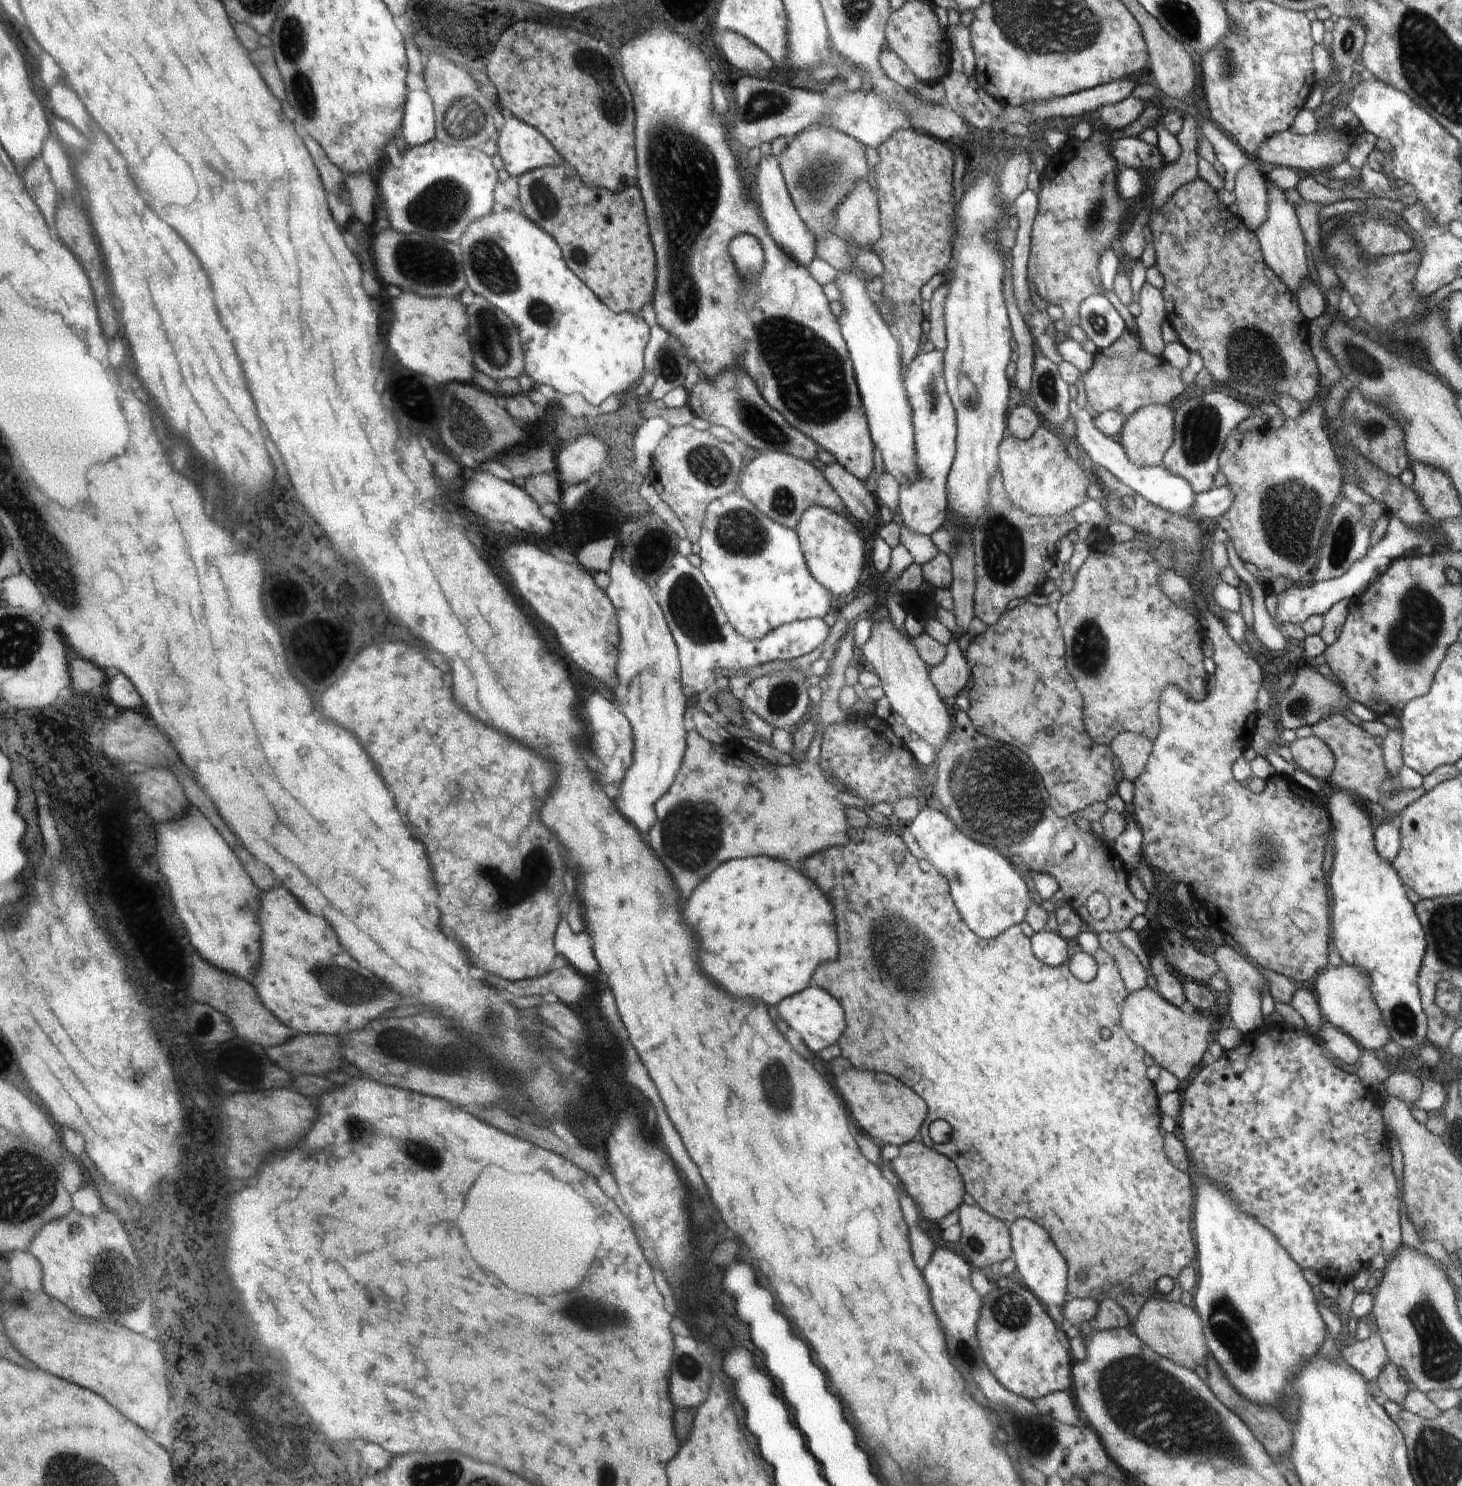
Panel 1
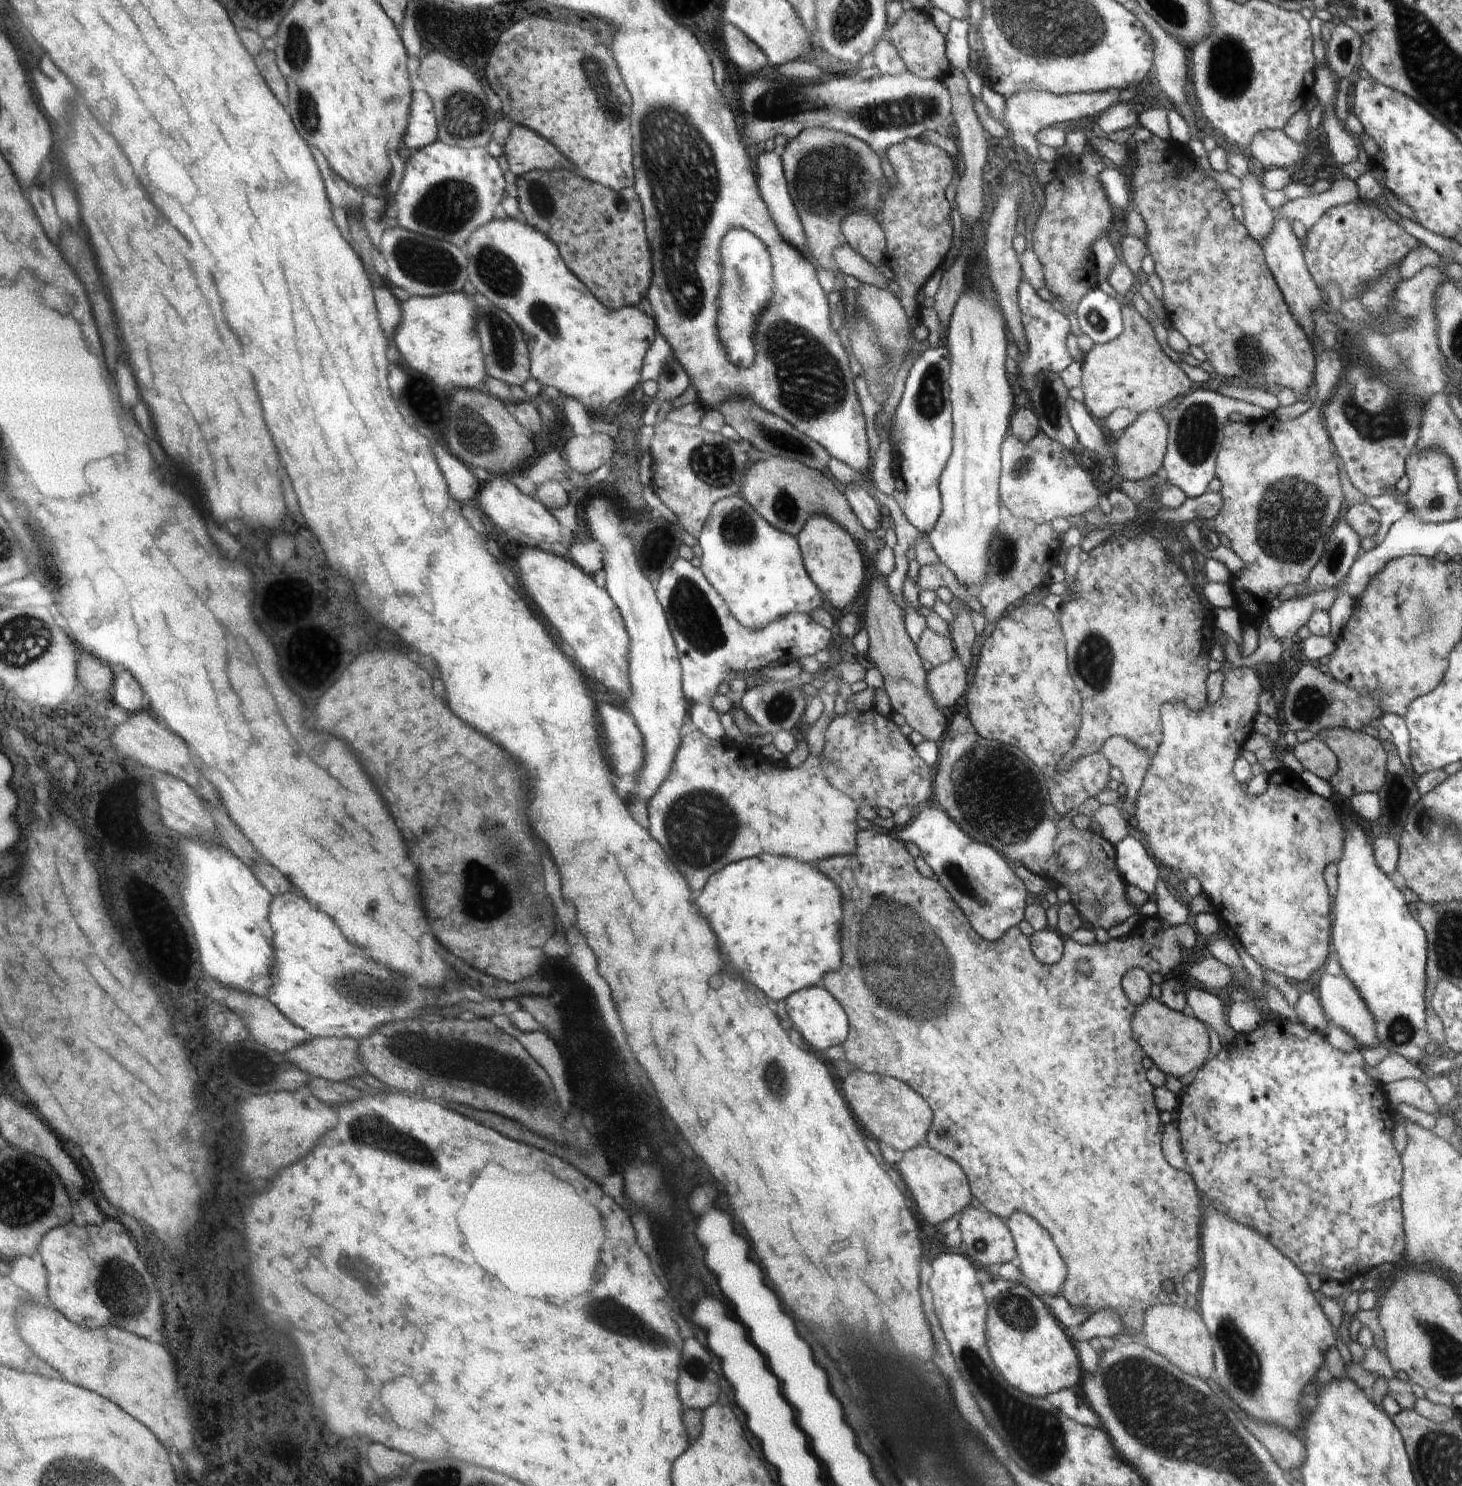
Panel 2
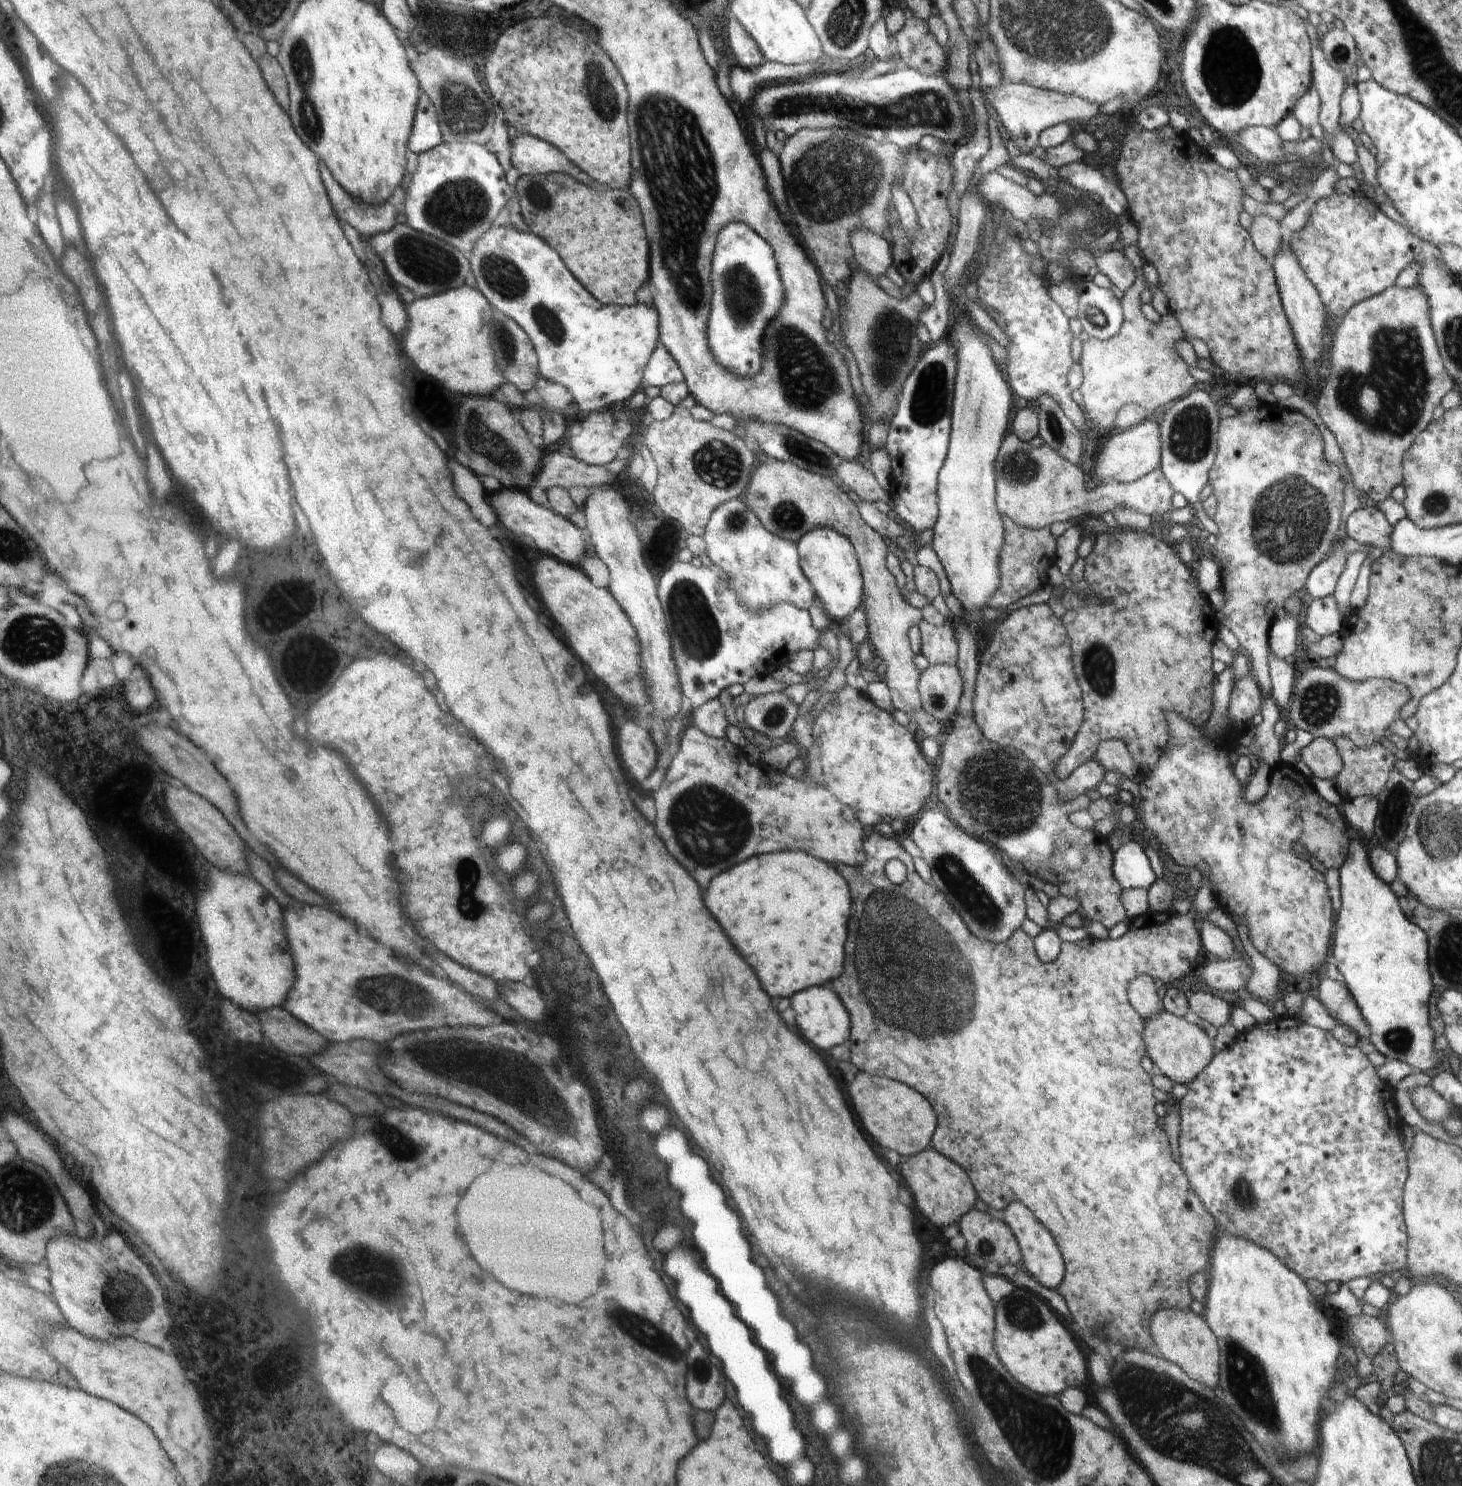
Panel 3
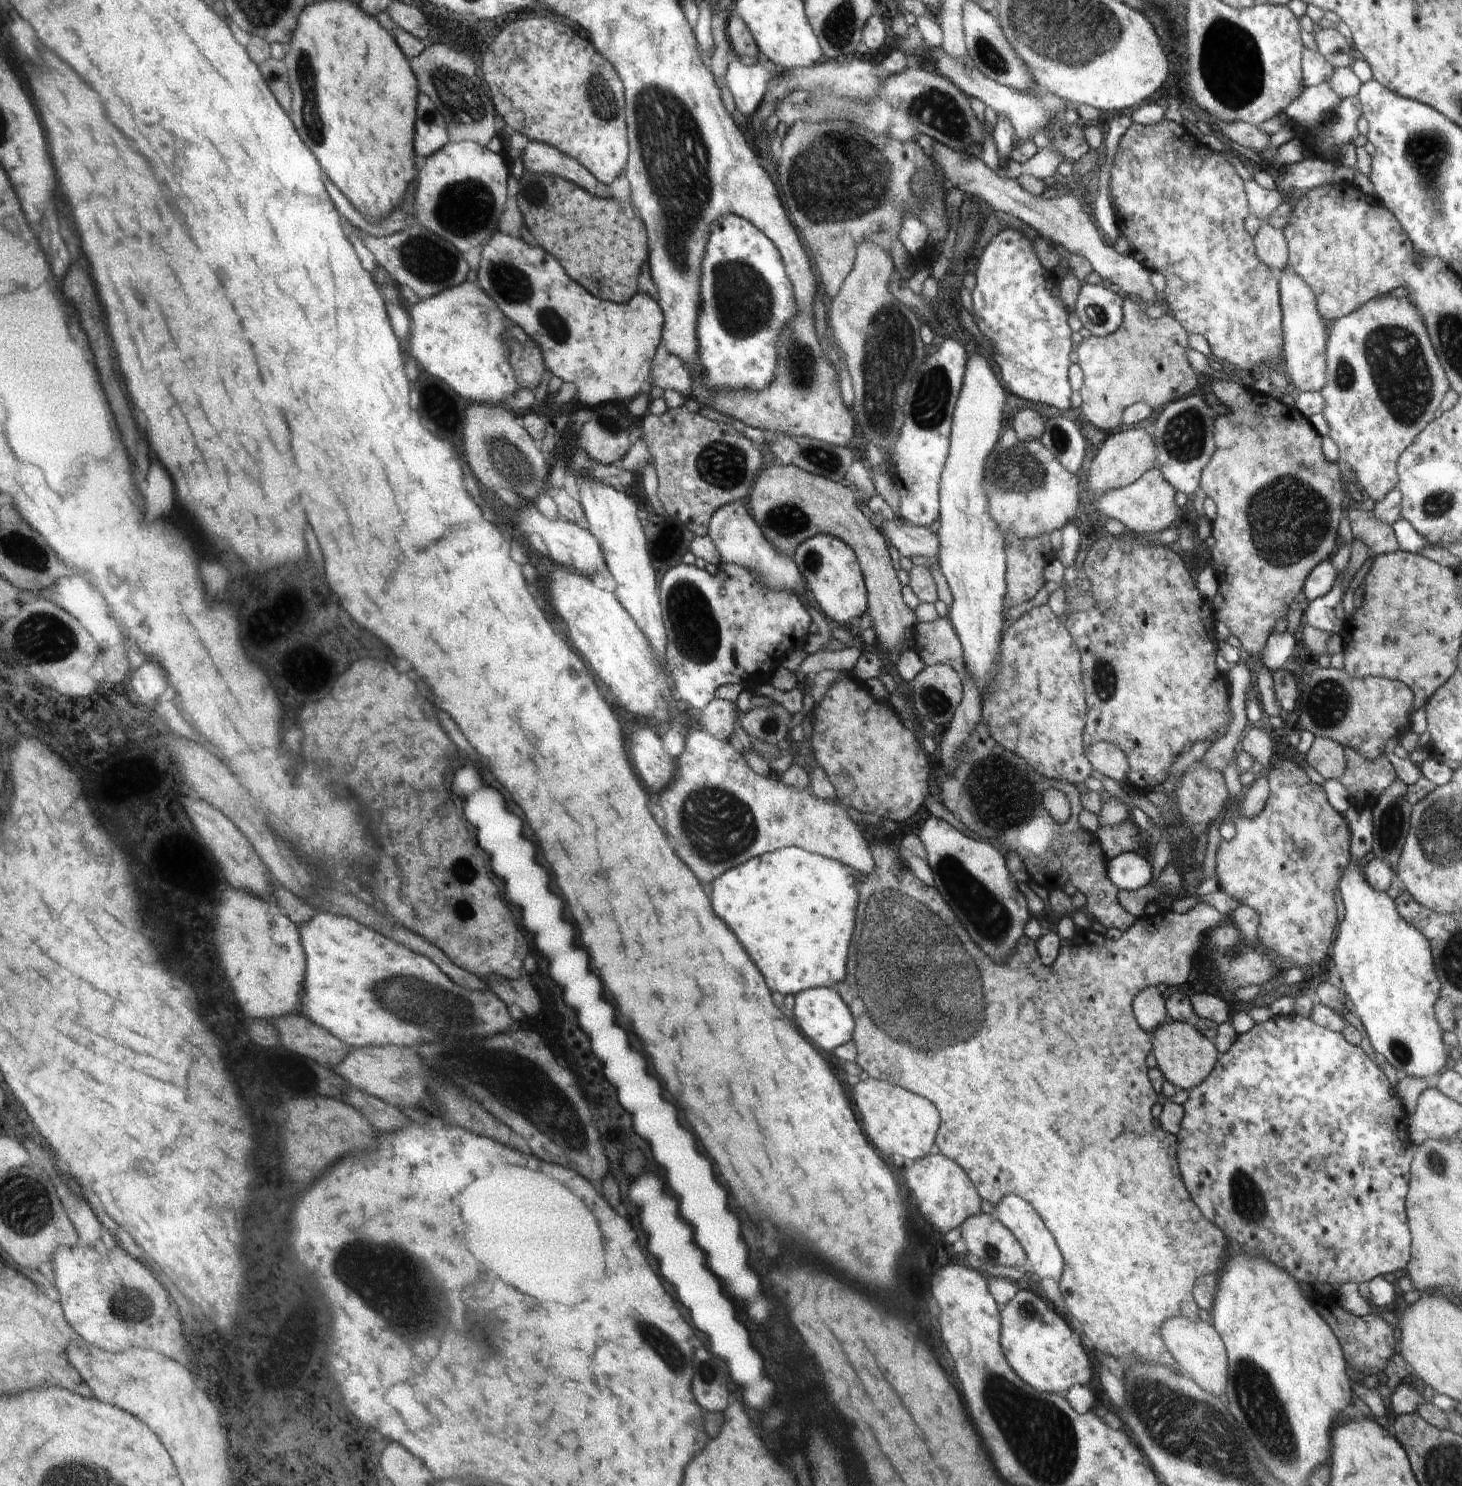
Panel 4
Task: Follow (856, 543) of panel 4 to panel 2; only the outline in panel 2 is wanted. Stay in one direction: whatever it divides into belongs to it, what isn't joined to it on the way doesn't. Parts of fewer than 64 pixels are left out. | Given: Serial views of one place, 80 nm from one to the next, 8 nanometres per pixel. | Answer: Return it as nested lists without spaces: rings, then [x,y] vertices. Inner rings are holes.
[[[768,457],[756,462],[746,471],[745,485],[742,486],[742,497],[766,522],[779,531],[794,537],[804,529],[806,521],[816,515],[829,516],[834,522],[844,527],[854,539],[864,542],[864,550],[872,556],[885,544],[882,539],[872,538],[866,534],[866,529],[849,505],[843,492],[840,492],[824,472],[807,467],[804,463],[782,457]],[[878,575],[869,585],[866,602],[864,603],[865,629],[869,636],[869,649],[866,657],[875,664],[876,680],[886,689],[894,712],[904,716],[906,722],[920,732],[925,739],[940,740],[945,736],[946,720],[937,704],[929,693],[927,672],[923,667],[923,660],[917,646],[906,632],[904,626],[904,612],[892,600],[892,594],[884,580]]]

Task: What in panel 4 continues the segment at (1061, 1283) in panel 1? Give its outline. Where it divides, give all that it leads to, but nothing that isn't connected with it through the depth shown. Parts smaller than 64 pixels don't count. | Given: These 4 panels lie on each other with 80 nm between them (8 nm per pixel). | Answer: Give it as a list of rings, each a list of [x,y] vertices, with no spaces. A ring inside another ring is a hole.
[[[1006,1194],[1006,1202],[1002,1202],[1002,1206],[997,1206],[999,1212],[999,1222],[1005,1224],[1006,1227],[1014,1234],[1018,1234],[1018,1242],[1022,1242],[1022,1246],[1026,1246],[1026,1258],[1030,1260],[1029,1273],[1034,1275],[1039,1280],[1050,1279],[1058,1280],[1064,1268],[1060,1250],[1052,1238],[1052,1234],[1048,1232],[1048,1228],[1044,1226],[1042,1218],[1034,1212],[1034,1208],[1024,1202],[1022,1198],[1018,1198],[1016,1194]]]

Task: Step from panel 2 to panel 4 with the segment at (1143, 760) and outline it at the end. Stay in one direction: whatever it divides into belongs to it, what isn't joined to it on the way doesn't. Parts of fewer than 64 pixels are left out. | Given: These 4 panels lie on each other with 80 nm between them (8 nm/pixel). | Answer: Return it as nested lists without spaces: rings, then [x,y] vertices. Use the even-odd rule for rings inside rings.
[[[1100,741],[1090,746],[1085,755],[1098,772],[1108,776],[1114,781],[1121,781],[1128,776],[1130,764],[1126,752],[1110,742]]]

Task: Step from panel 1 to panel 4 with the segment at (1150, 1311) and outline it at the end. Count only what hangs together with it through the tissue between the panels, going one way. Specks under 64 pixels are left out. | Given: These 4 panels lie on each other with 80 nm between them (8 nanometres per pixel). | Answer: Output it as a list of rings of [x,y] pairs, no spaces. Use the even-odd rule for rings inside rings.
[[[1172,1318],[1164,1322],[1162,1338],[1174,1360],[1180,1362],[1182,1374],[1194,1378],[1194,1382],[1206,1392],[1212,1392],[1216,1396],[1226,1392],[1226,1376],[1228,1376],[1226,1350],[1214,1326],[1206,1322],[1190,1322],[1186,1318]]]

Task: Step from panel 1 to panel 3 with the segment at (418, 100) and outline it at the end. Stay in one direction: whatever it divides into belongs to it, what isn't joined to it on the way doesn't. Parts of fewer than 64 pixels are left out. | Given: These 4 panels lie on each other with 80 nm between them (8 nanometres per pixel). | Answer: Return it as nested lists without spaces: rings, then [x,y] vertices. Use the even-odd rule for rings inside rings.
[[[422,92],[422,106],[418,106],[418,126],[414,126],[414,142],[410,142],[410,150],[414,154],[426,152],[444,141],[441,124],[438,124],[432,104],[432,99]]]

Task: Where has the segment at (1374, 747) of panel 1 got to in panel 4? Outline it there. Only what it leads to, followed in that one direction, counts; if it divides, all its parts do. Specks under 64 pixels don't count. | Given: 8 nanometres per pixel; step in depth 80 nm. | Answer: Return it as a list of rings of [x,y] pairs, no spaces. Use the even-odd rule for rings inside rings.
[[[1342,746],[1346,758],[1346,772],[1340,776],[1340,783],[1348,790],[1352,801],[1372,803],[1396,780],[1394,767],[1386,754],[1382,758],[1362,758],[1354,748]]]

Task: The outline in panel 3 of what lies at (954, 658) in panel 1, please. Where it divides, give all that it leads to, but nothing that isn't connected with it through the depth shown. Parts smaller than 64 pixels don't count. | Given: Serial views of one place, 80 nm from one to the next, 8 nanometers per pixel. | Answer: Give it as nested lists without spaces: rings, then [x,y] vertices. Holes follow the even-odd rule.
[[[929,664],[917,684],[922,708],[935,719],[948,723],[957,712],[963,688],[959,668],[948,665]]]

